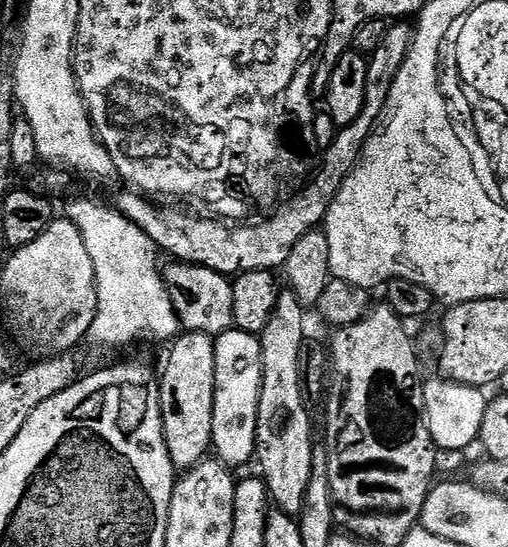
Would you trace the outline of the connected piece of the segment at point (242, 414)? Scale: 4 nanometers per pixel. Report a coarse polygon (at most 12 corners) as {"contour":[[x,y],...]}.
{"contour":[[215,337],[213,453],[255,456],[261,343]]}

